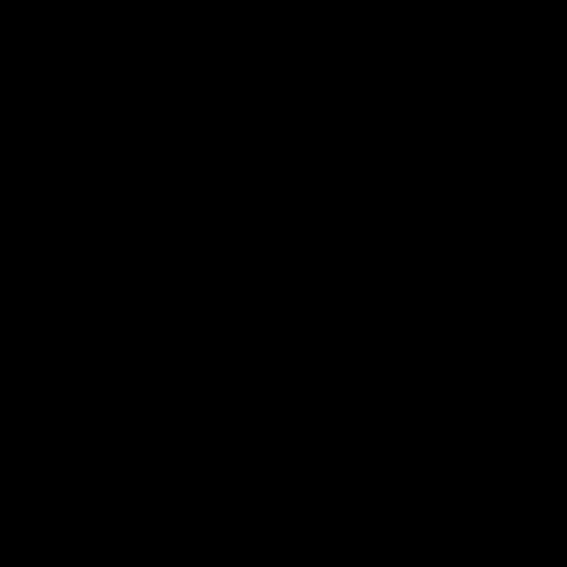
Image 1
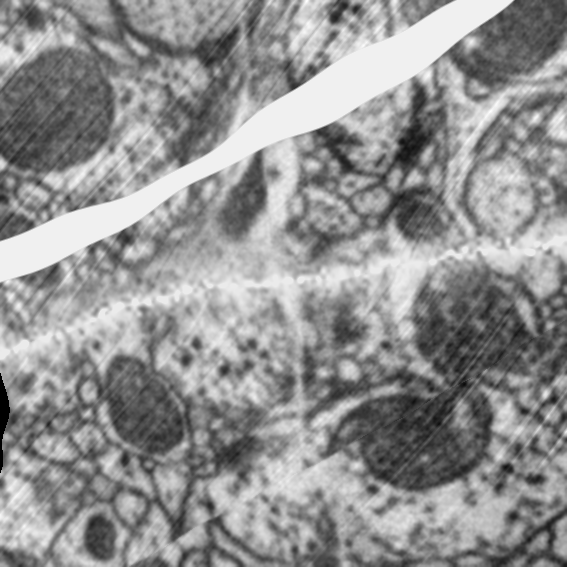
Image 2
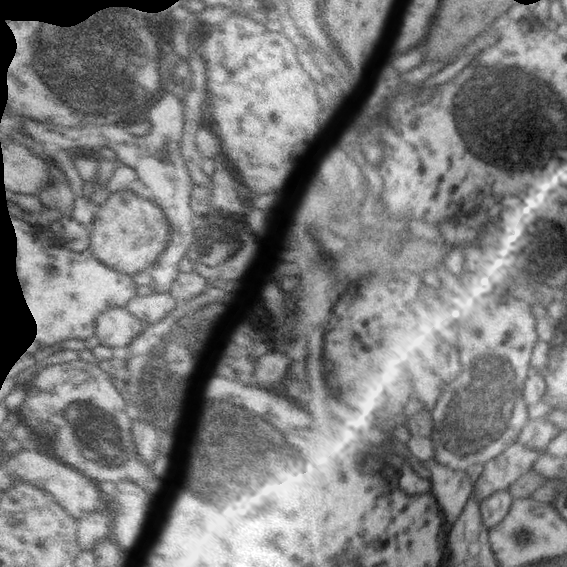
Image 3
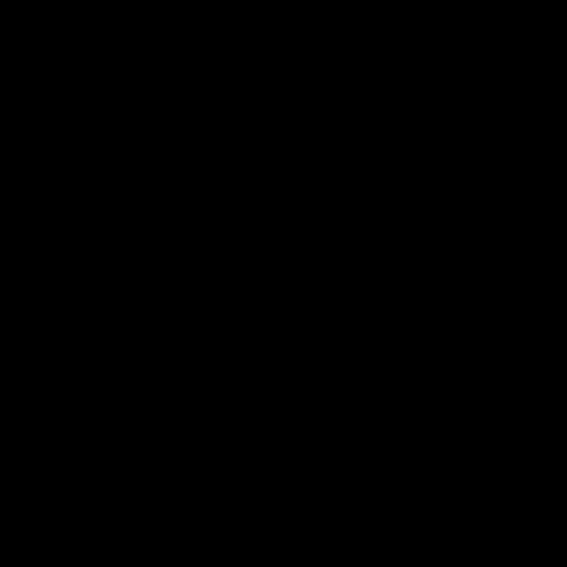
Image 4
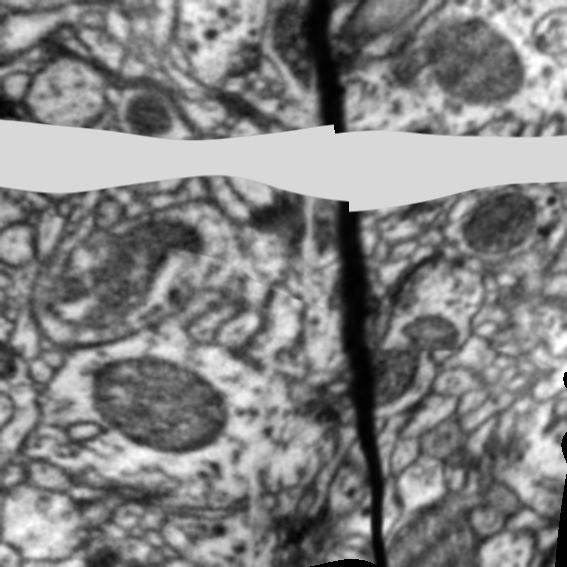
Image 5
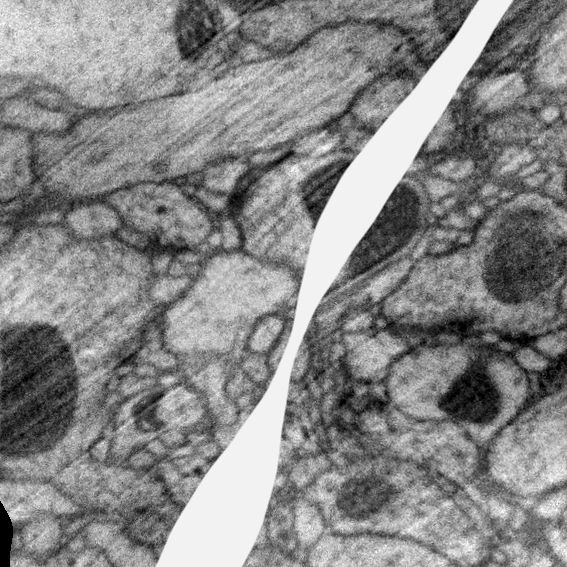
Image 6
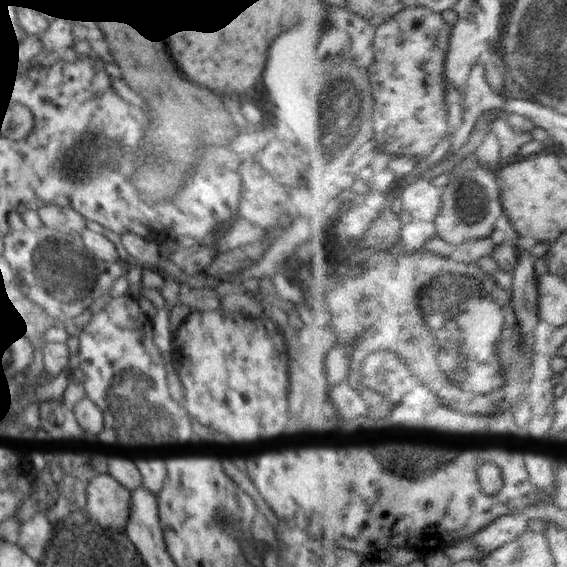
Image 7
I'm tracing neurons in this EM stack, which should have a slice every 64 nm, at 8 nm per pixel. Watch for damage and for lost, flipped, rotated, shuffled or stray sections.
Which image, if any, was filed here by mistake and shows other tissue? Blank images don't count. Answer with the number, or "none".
6

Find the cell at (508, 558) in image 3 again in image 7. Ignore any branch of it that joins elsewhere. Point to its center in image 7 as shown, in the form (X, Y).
(109, 503)

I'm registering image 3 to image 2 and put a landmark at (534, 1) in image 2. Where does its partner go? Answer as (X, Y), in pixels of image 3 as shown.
(64, 41)

